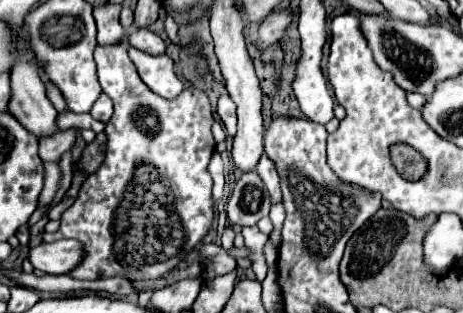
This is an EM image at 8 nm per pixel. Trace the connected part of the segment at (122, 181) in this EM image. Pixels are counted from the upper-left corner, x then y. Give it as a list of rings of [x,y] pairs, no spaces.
[[[121,43],[121,47],[97,47],[95,49],[95,63],[97,63],[97,75],[99,75],[99,83],[103,87],[103,93],[107,93],[115,105],[115,113],[113,117],[107,121],[105,127],[105,135],[107,135],[107,155],[103,165],[97,169],[97,173],[89,175],[81,189],[79,195],[75,199],[75,203],[61,215],[61,227],[57,233],[45,233],[43,241],[57,241],[57,239],[77,239],[81,241],[81,245],[85,247],[85,255],[81,259],[81,263],[71,271],[71,275],[75,279],[99,279],[99,277],[127,277],[127,279],[157,279],[165,273],[169,273],[171,269],[177,267],[179,261],[183,261],[205,237],[207,229],[211,227],[211,219],[213,219],[213,199],[211,199],[211,179],[207,173],[207,165],[209,159],[215,151],[215,139],[211,133],[211,125],[213,125],[213,111],[211,111],[211,103],[207,99],[207,95],[195,87],[185,89],[179,97],[175,99],[165,99],[159,97],[157,93],[153,93],[137,75],[135,65],[131,63],[129,55],[127,55],[127,43]]]

